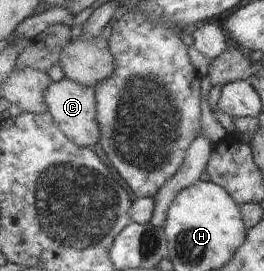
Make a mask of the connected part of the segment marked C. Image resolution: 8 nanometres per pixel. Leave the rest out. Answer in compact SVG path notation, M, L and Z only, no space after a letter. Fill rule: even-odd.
M63 76L59 81L51 82L43 92L44 100L53 123L78 146L91 147L100 138L96 120L96 97L91 86L85 86Z

